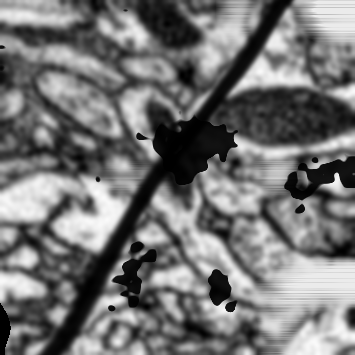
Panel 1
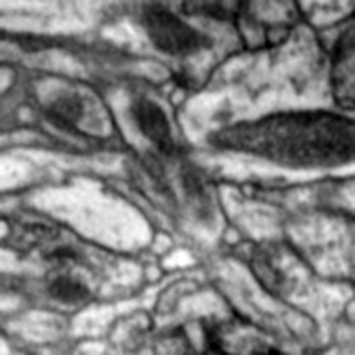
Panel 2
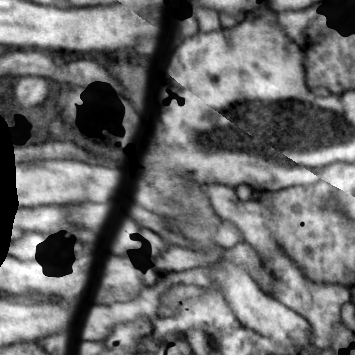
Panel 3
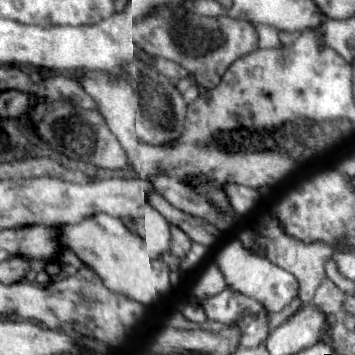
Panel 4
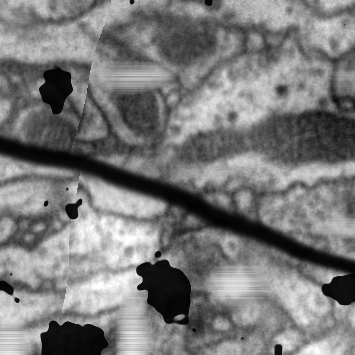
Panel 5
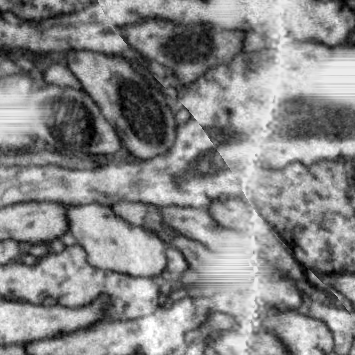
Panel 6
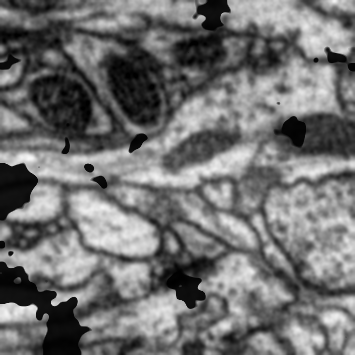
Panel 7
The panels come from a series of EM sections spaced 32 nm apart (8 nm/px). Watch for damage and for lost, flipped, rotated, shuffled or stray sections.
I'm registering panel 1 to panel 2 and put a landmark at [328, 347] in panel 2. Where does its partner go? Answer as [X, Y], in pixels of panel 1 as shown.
[304, 322]

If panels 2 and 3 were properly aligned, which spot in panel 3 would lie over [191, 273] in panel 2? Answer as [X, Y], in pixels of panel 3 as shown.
[188, 276]

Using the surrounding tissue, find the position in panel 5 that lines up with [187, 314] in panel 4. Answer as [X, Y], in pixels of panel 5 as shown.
[216, 326]

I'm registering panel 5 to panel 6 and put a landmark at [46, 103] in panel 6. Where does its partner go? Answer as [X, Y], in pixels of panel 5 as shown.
[31, 121]

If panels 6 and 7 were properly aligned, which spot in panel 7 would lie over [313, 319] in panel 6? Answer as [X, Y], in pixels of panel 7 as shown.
[306, 316]

